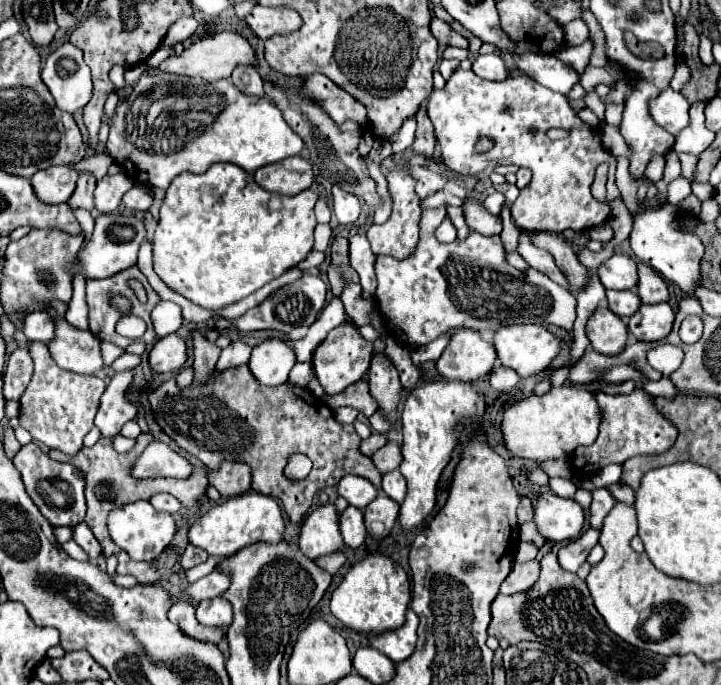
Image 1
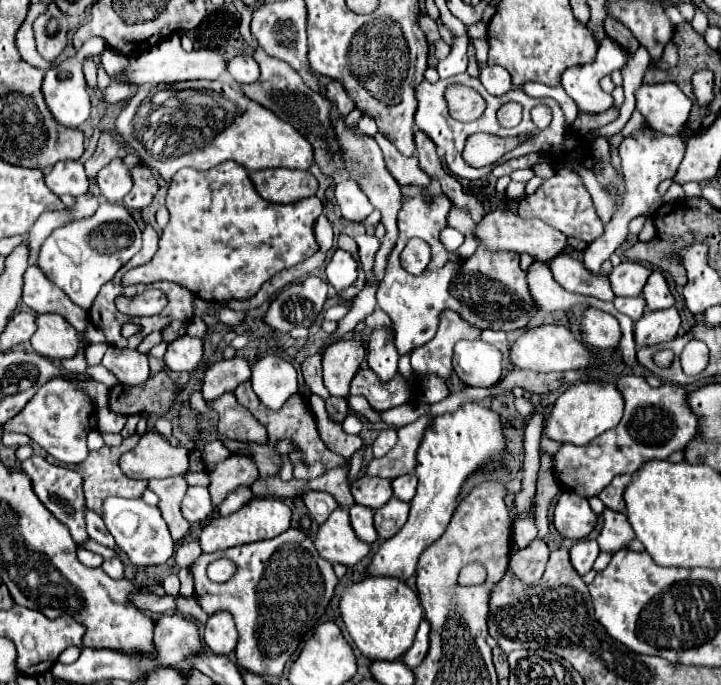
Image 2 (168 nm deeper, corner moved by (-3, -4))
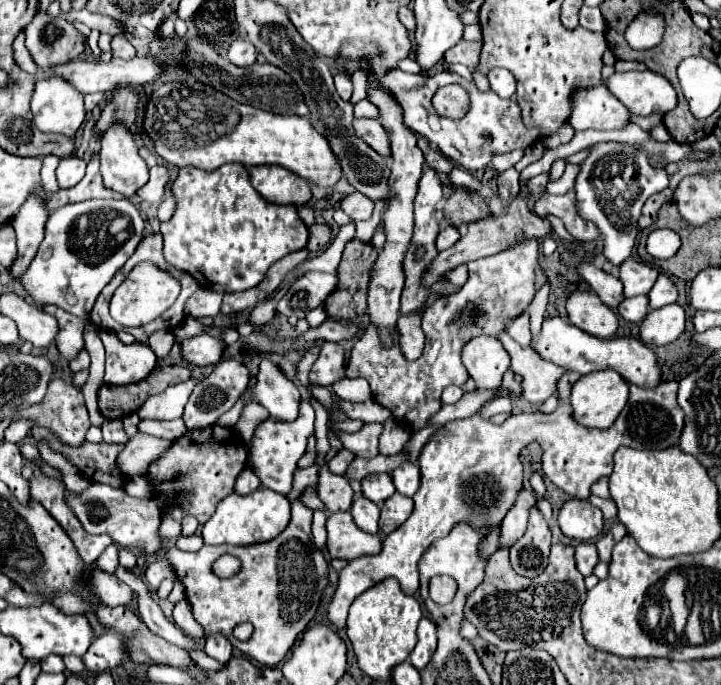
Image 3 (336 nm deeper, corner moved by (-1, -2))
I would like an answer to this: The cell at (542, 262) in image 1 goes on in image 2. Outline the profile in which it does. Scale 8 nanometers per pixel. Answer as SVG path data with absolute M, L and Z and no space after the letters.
M567 253L555 257L549 263L549 271L553 273L553 279L571 293L591 295L603 301L613 301L613 291L605 275L589 275L589 271L583 267L581 261L569 257Z

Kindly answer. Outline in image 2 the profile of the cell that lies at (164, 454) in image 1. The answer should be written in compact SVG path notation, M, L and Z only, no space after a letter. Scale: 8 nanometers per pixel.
M145 433L137 447L125 453L119 461L121 471L129 479L161 479L185 473L189 467L189 451L181 445L171 445L159 433Z

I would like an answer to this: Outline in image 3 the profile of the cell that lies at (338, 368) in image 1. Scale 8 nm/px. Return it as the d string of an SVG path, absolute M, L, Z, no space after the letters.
M325 343L319 351L317 361L313 363L313 367L309 371L309 381L313 385L329 387L341 377L345 377L343 347L337 343Z

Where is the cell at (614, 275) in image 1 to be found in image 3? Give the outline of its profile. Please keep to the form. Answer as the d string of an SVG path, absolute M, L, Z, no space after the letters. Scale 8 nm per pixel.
M627 259L619 267L619 279L625 285L625 297L647 295L655 285L657 277L659 277L659 271L655 267L649 267L647 263L641 263L635 259Z

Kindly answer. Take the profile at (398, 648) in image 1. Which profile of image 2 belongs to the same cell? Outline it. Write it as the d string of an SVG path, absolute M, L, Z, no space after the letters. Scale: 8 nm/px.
M423 619L419 625L419 631L415 635L415 643L409 647L407 655L403 655L403 663L409 669L417 667L423 661L423 657L427 655L427 649L429 649L429 623L427 623L427 619Z

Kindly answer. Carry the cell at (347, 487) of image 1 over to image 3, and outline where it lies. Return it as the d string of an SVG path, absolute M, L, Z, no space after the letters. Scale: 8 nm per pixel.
M389 473L369 475L361 481L361 487L363 487L363 495L375 503L381 503L395 493L395 485Z

